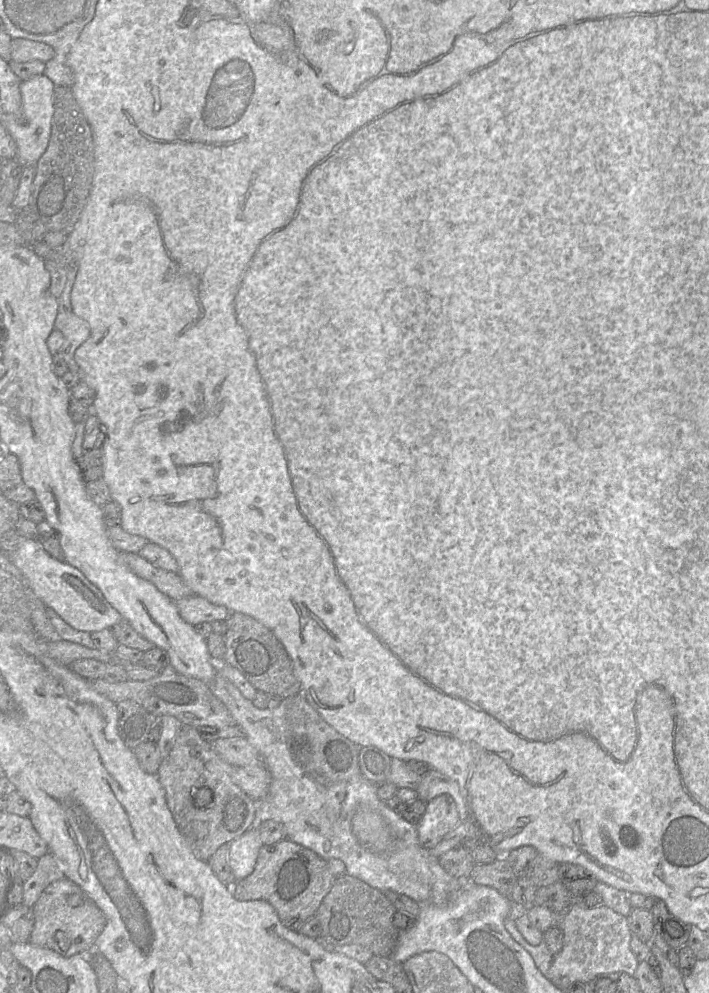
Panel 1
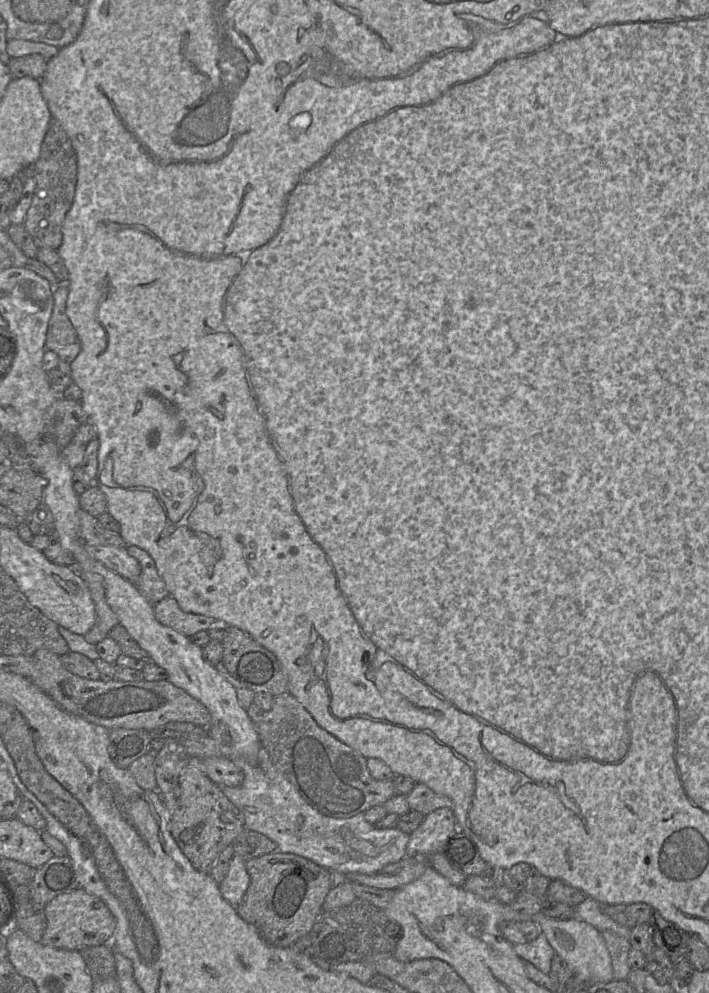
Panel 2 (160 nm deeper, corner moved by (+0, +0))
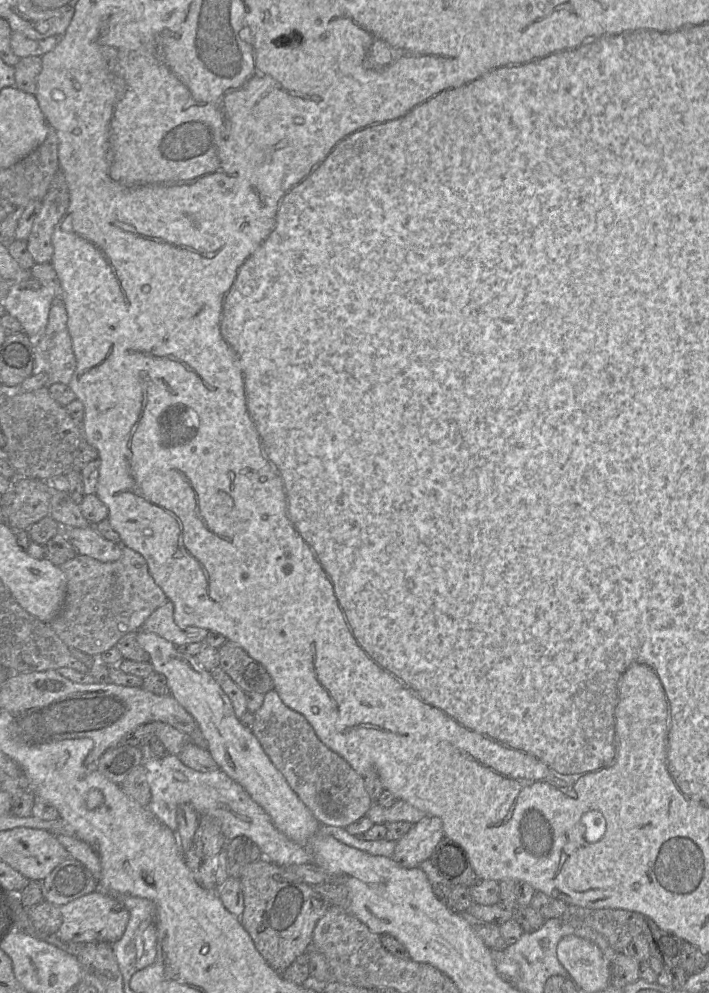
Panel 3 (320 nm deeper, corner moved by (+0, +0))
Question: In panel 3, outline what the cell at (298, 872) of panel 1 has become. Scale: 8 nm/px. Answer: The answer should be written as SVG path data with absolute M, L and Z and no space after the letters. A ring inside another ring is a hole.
M265 857L246 864L239 878L244 895L240 922L267 964L281 974L309 949L316 923L330 904L312 885L289 871L287 865L277 865Z

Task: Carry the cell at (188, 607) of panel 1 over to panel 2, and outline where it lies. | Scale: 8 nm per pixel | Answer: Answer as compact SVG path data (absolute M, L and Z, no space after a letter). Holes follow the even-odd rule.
M170 595L153 605L156 619L163 625L187 637L205 630L216 621L214 618L181 610L177 601Z

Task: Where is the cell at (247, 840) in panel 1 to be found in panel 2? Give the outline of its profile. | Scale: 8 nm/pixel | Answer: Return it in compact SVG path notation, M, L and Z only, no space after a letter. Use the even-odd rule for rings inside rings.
M234 854L229 870L219 884L219 889L223 898L232 906L236 907L242 900L250 883L250 876L246 869L246 860Z

